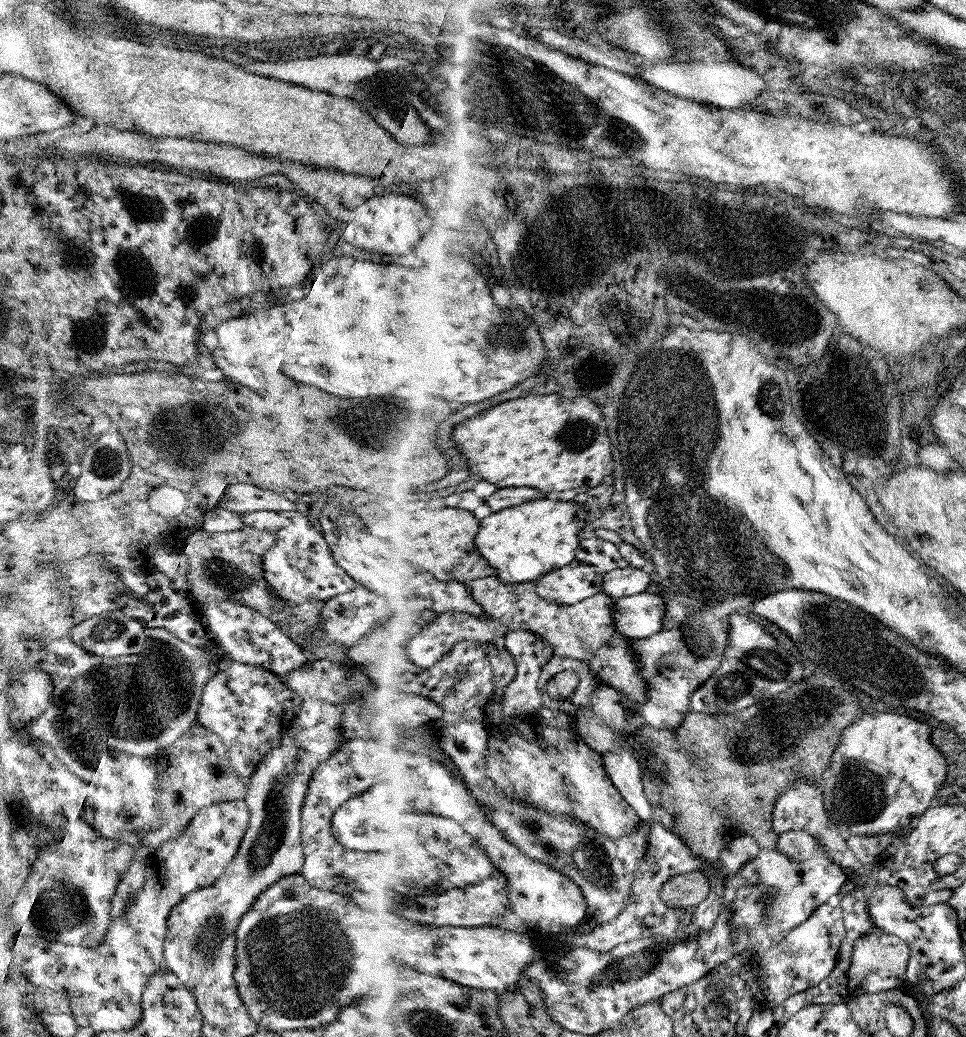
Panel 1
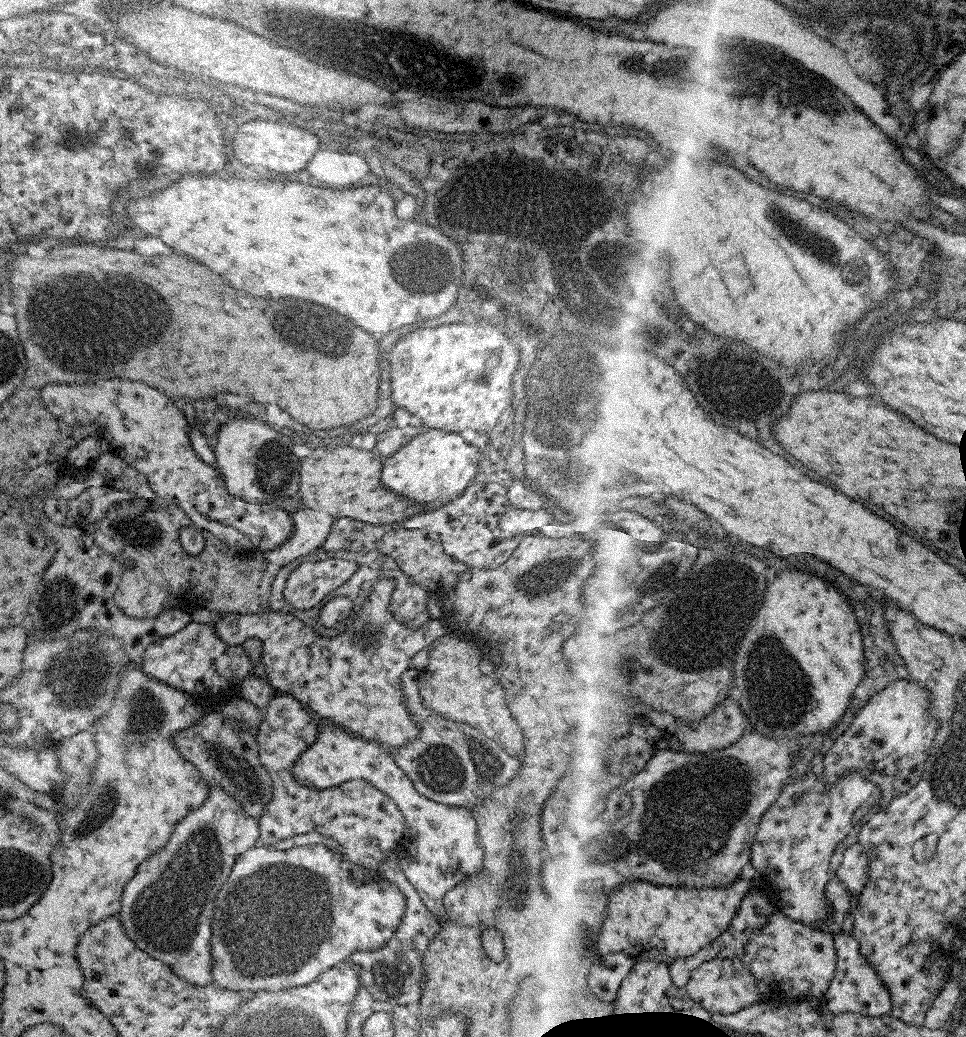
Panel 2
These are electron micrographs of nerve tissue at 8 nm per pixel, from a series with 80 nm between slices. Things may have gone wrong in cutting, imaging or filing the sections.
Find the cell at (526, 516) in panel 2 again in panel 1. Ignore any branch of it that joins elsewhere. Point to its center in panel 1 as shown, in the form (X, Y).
(621, 583)

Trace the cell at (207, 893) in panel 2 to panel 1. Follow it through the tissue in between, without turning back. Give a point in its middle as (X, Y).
(202, 947)

